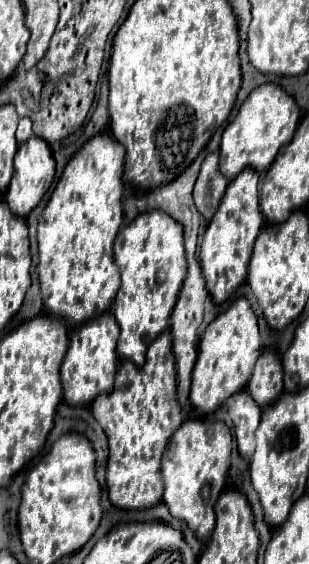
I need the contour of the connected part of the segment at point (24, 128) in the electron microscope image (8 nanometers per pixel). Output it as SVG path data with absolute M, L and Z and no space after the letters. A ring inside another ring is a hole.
M24 117L24 119L20 119L20 123L18 123L16 139L18 139L18 143L24 143L30 135L32 135L32 121L28 121L28 119Z

